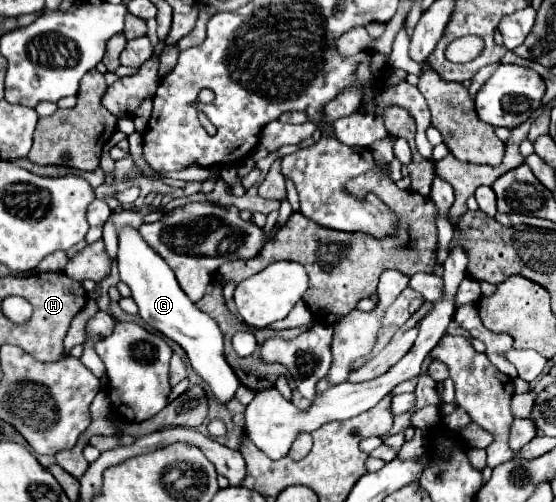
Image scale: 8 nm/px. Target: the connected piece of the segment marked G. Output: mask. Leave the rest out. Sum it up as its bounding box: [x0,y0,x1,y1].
[117,227,239,405]

